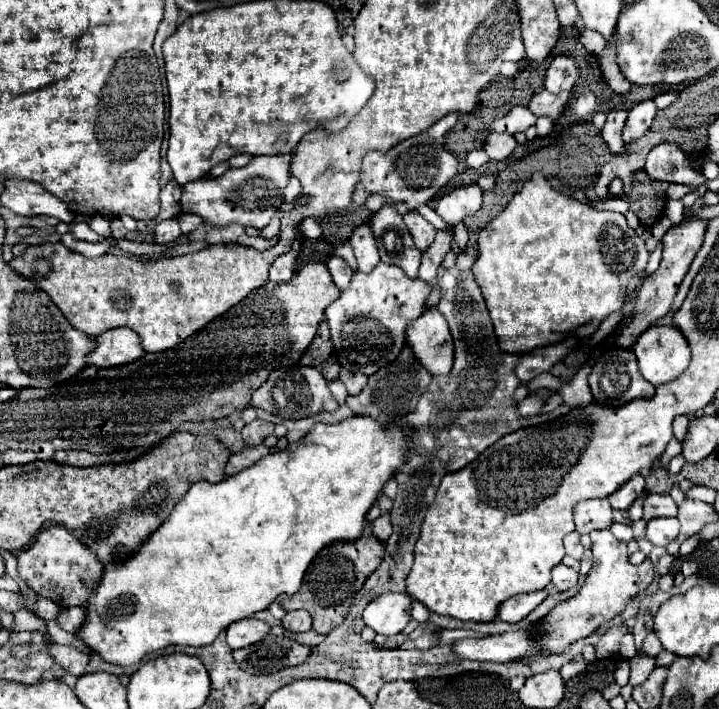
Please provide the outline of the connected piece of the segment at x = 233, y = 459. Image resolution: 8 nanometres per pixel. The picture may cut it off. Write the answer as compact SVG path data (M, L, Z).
M256 445L256 447L246 447L240 453L230 455L228 463L226 463L226 477L240 473L242 469L254 465L256 461L260 461L264 455L268 455L270 449L266 445Z

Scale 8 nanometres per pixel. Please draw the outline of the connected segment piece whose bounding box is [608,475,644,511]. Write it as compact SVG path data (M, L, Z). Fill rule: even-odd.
M634 475L634 479L630 479L630 483L624 483L618 491L614 491L614 495L608 495L608 501L610 501L612 509L626 511L642 493L644 493L644 477Z

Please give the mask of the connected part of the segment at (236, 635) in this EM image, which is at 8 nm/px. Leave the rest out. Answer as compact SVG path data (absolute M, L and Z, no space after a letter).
M248 617L248 619L232 623L226 629L226 641L228 641L230 649L240 649L240 647L262 641L268 635L268 631L270 631L270 627L264 621Z

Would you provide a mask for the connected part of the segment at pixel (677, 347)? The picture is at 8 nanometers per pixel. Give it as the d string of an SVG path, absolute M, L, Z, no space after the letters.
M648 327L632 347L640 373L652 385L674 381L690 363L690 347L676 327Z

